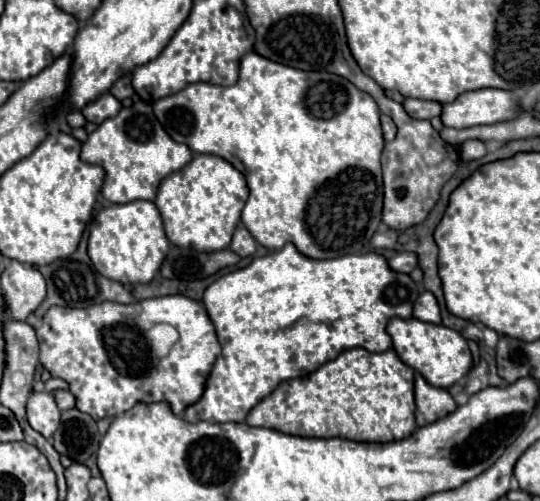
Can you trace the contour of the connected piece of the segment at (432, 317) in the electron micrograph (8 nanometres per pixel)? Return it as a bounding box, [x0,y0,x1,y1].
[413,292,441,324]

